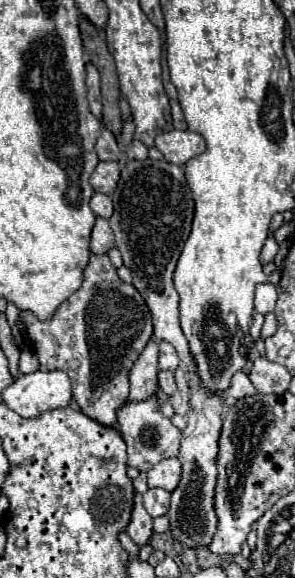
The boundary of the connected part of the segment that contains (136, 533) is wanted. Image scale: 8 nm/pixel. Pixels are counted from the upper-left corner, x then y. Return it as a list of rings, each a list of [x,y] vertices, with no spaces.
[[[135,492],[135,500],[133,500],[133,512],[131,512],[131,522],[127,526],[129,536],[133,538],[135,544],[143,546],[151,540],[153,534],[153,518],[147,514],[147,510],[143,508],[143,496],[139,492]]]

